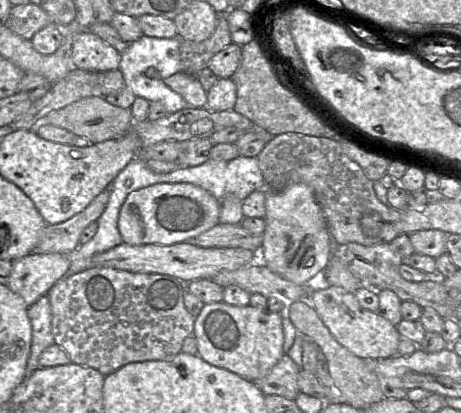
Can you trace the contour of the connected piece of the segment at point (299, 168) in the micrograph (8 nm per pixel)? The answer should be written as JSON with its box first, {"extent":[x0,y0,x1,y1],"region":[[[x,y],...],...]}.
{"extent":[257,133,401,251],"region":[[[284,133],[273,136],[269,142],[264,146],[263,150],[258,154],[257,156],[259,167],[262,172],[266,188],[265,190],[282,190],[292,184],[296,183],[304,183],[313,192],[313,195],[319,204],[327,224],[328,232],[333,240],[333,251],[335,245],[342,245],[347,243],[359,243],[365,246],[372,246],[372,245],[378,245],[383,243],[390,243],[394,238],[399,236],[398,230],[396,229],[396,223],[401,219],[401,212],[397,209],[394,209],[391,207],[388,203],[388,205],[383,204],[380,202],[375,194],[375,191],[373,189],[373,181],[370,180],[365,173],[363,172],[362,168],[353,160],[351,160],[343,151],[341,148],[341,145],[329,138],[325,137],[315,137],[315,136],[308,136],[300,133]]]}

